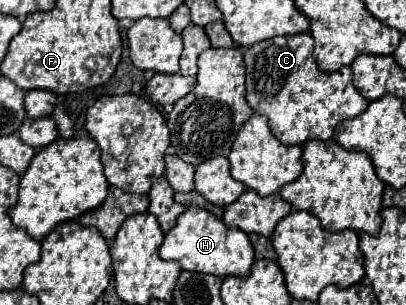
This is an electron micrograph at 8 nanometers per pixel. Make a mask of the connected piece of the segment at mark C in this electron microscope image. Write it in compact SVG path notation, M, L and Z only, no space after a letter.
M311 34L275 36L253 44L245 50L245 66L249 106L269 118L271 132L287 146L307 140L329 140L337 124L359 116L369 106L355 90L349 66L337 72L319 70L313 56Z

